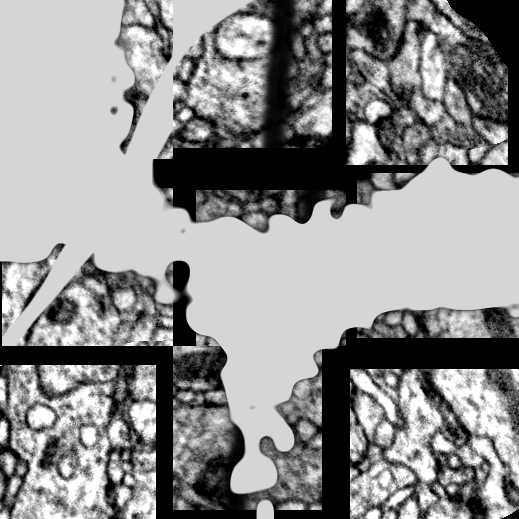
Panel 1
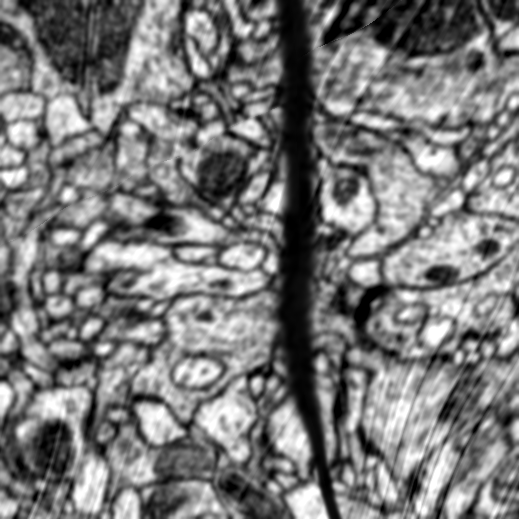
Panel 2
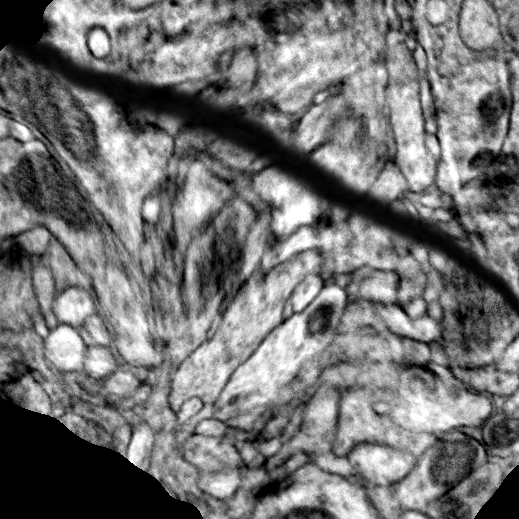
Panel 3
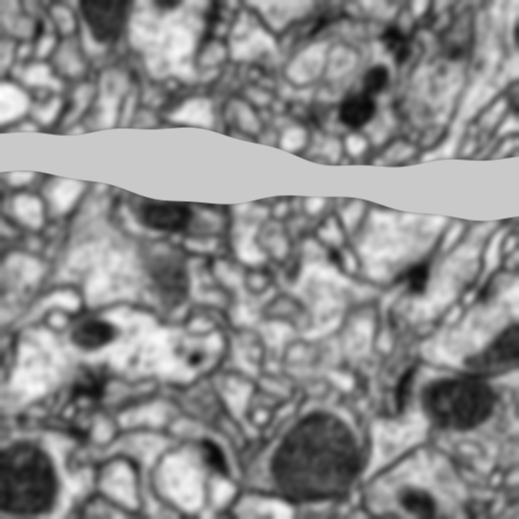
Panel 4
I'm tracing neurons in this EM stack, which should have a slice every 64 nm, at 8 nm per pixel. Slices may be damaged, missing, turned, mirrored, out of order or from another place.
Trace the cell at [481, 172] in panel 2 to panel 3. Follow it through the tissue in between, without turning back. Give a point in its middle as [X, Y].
[475, 107]

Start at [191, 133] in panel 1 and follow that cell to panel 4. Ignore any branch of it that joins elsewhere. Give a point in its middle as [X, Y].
[244, 352]

